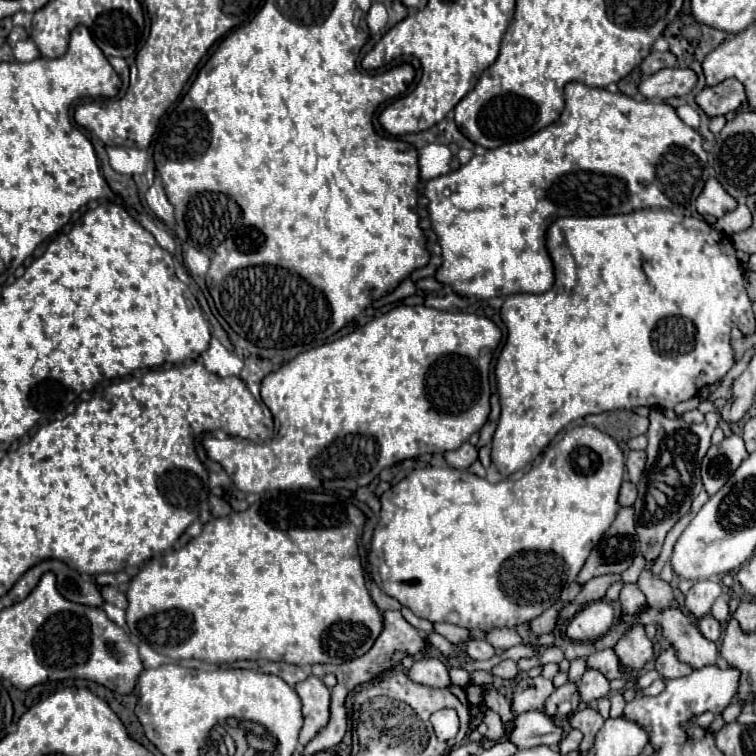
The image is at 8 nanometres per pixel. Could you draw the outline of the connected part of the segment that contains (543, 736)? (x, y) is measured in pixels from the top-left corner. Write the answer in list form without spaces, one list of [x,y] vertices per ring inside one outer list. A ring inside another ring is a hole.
[[[528,711],[514,717],[514,727],[508,735],[508,741],[512,741],[518,749],[524,747],[556,747],[562,739],[562,729],[554,725],[554,721],[542,713],[542,711]]]

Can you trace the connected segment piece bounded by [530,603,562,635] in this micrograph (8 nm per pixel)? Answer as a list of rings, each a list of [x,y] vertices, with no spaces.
[[[556,603],[556,605],[554,605],[554,607],[550,607],[548,611],[544,611],[538,619],[530,621],[532,631],[534,631],[534,633],[538,633],[538,635],[542,635],[542,633],[550,633],[550,631],[554,629],[554,625],[556,625],[556,619],[558,619],[560,609],[562,609],[562,603]]]

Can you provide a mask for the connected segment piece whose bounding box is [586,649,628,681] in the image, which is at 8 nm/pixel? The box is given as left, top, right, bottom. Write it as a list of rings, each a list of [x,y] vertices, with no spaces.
[[[604,649],[604,651],[596,651],[592,653],[588,659],[586,659],[586,667],[588,669],[596,669],[596,671],[602,671],[602,675],[606,675],[606,679],[620,679],[620,677],[626,677],[622,671],[620,671],[620,663],[618,663],[618,657],[612,649]]]

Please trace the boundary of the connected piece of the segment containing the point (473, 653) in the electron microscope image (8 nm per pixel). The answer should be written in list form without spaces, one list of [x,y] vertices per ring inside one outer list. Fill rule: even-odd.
[[[470,639],[464,643],[464,651],[470,659],[490,659],[494,657],[494,647],[484,639]]]

